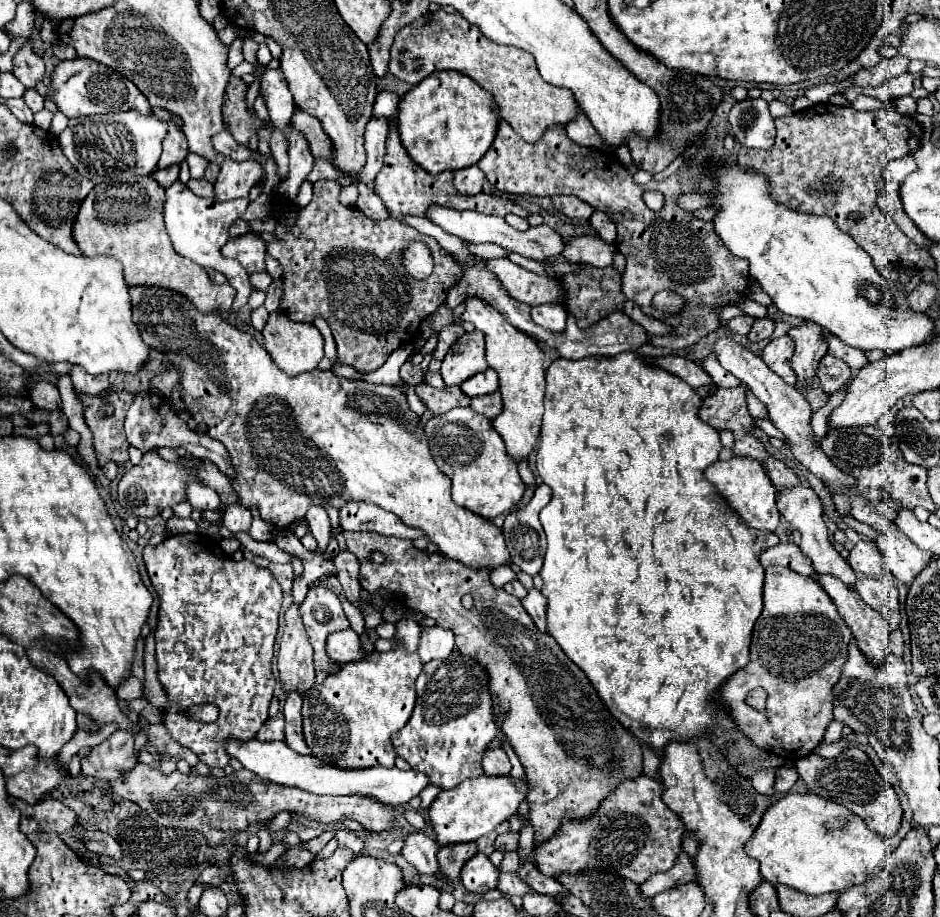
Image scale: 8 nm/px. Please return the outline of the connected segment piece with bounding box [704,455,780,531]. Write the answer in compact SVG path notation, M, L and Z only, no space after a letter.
M734 455L728 461L718 459L704 471L704 475L722 493L722 497L730 503L730 507L734 507L740 513L740 517L750 527L766 529L766 531L776 529L776 525L780 521L780 513L776 509L776 487L770 483L764 467L758 463L758 459L738 457L738 455Z

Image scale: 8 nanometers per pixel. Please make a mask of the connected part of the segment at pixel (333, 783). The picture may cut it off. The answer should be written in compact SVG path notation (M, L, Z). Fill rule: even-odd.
M252 739L250 743L230 743L230 755L234 755L248 771L254 771L262 779L270 779L280 785L298 787L304 791L312 791L318 795L370 795L388 805L406 805L412 797L420 795L424 787L430 785L428 775L418 773L414 769L402 771L398 767L370 767L368 771L342 771L322 763L312 755L300 755L292 751L284 741L258 741Z

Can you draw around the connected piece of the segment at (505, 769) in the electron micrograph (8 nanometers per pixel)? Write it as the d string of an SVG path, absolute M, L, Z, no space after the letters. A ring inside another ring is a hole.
M502 747L486 749L482 755L482 769L486 775L508 775L510 773L510 761Z

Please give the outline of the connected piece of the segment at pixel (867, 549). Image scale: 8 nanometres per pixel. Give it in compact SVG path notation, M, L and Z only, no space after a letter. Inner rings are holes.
M874 541L856 543L854 549L850 551L848 563L856 573L862 573L866 577L878 579L884 575L884 559L882 553L878 551L878 545L874 545Z

